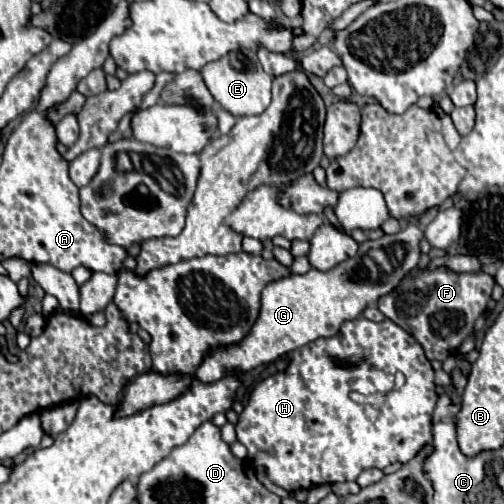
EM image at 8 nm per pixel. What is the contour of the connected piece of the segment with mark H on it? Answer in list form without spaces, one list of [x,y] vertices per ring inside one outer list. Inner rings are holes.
[[[362,316],[348,320],[340,326],[336,336],[314,340],[294,350],[290,358],[284,372],[276,372],[254,386],[236,424],[238,440],[248,448],[248,458],[254,464],[262,462],[268,478],[284,490],[296,492],[318,484],[356,480],[364,468],[382,470],[392,462],[404,464],[414,458],[424,444],[432,442],[432,412],[438,400],[434,370],[420,342],[392,320],[384,318],[382,322],[372,322]],[[396,372],[404,374],[402,386],[396,386]],[[350,392],[362,396],[382,394],[384,404],[378,408],[372,404],[358,404],[350,398]]]

